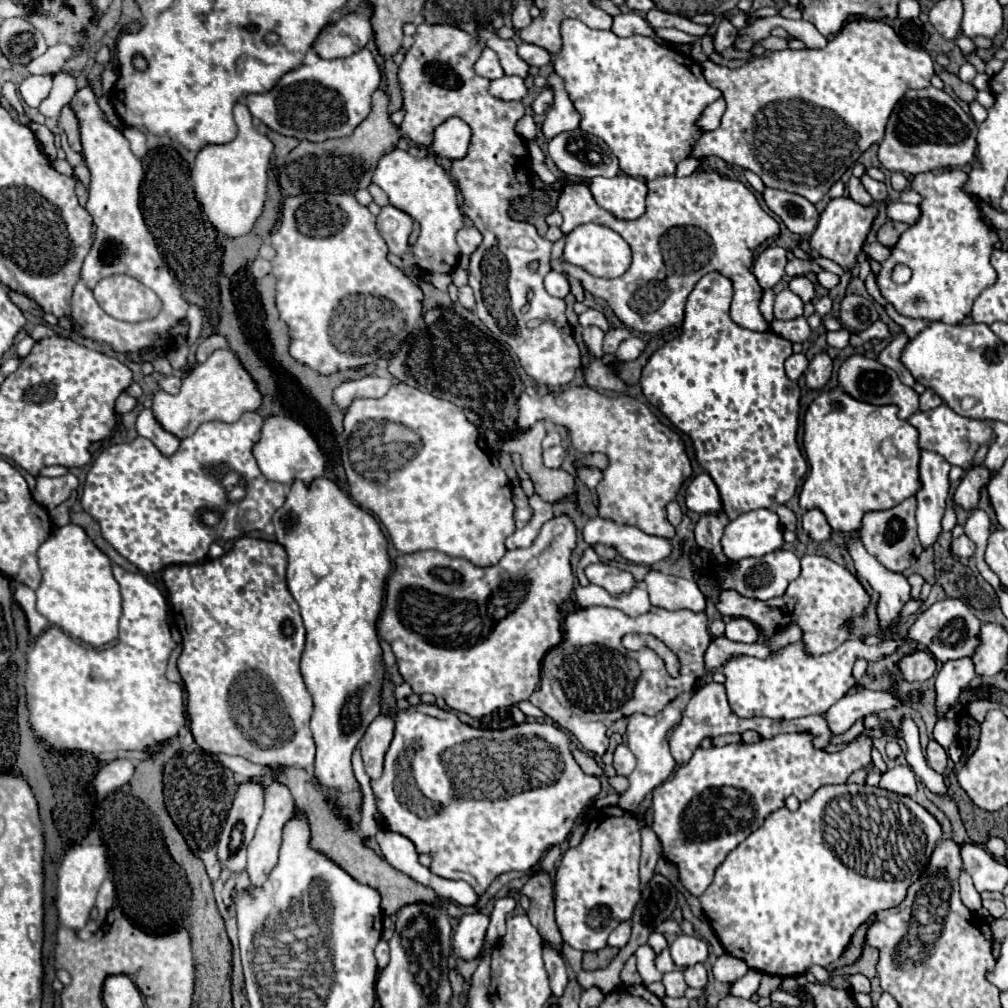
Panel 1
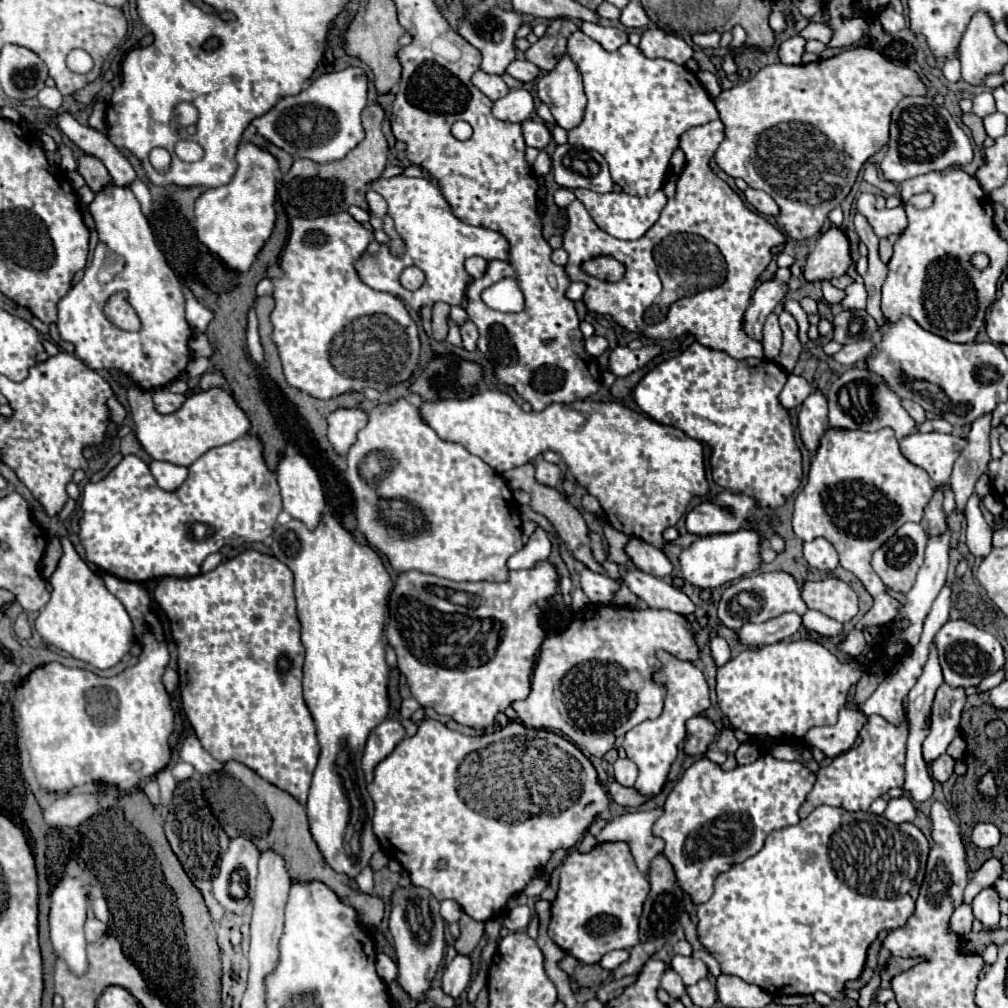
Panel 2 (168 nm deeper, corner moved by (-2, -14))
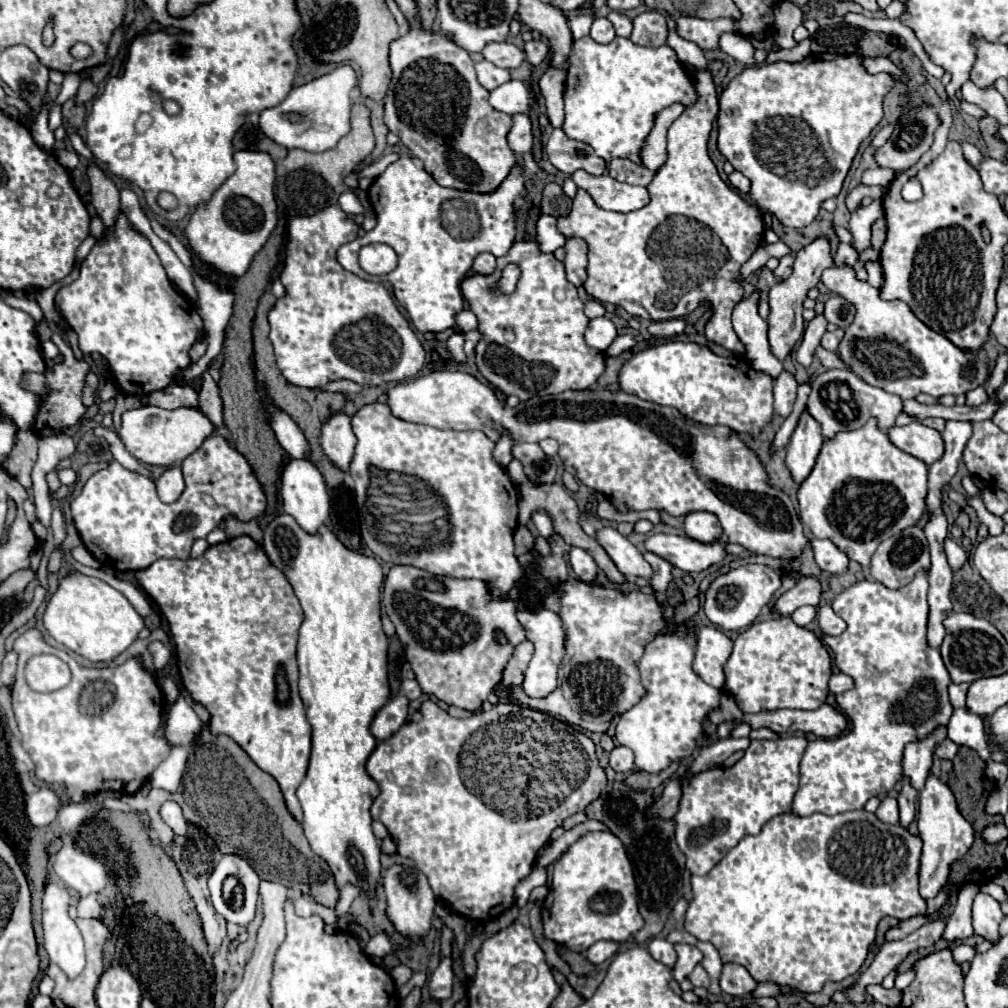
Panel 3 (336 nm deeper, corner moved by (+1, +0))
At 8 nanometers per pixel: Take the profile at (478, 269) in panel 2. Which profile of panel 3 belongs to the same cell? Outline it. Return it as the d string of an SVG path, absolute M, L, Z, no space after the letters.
M480 254L476 260L474 260L474 272L476 274L492 274L496 270L496 258L492 254Z

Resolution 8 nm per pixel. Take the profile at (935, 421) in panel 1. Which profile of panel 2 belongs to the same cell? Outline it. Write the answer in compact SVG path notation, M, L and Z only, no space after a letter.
M913 432L903 438L899 446L909 462L923 468L931 476L931 480L941 486L949 482L953 464L961 450L967 446L967 440L957 434Z

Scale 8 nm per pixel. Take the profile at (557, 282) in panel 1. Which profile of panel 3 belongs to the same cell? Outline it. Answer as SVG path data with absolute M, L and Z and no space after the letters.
M580 238L566 240L566 276L574 286L580 286L586 280L586 242Z

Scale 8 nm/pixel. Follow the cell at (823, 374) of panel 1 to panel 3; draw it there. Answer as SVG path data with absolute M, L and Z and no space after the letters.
M802 412L786 452L786 466L796 484L804 482L810 476L822 442L824 438L820 436L820 424L816 424L816 420L808 416L808 412Z

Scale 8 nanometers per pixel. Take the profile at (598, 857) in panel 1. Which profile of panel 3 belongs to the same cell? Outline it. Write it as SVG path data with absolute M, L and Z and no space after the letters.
M588 832L580 836L552 866L550 892L542 906L546 938L574 952L586 952L598 940L626 942L644 926L638 912L632 864L620 840L610 832Z

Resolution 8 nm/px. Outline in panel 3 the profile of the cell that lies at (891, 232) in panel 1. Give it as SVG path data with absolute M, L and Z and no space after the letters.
M880 218L872 224L872 248L880 250L884 240L886 240L886 220Z

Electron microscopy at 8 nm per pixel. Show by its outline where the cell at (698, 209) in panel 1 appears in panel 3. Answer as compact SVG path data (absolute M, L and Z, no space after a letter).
M696 72L694 86L698 98L682 112L680 118L672 122L668 130L668 158L646 186L650 202L634 212L612 212L596 206L586 190L578 190L572 212L566 218L558 218L558 228L564 232L564 236L578 236L588 244L588 280L584 282L584 288L592 298L598 302L616 304L636 318L648 318L654 322L682 318L700 304L708 302L714 314L706 324L706 338L732 352L744 352L744 346L732 328L730 316L744 294L738 280L738 270L760 246L764 222L756 208L748 206L726 182L722 182L714 162L708 156L706 144L718 112L718 100L710 72Z

